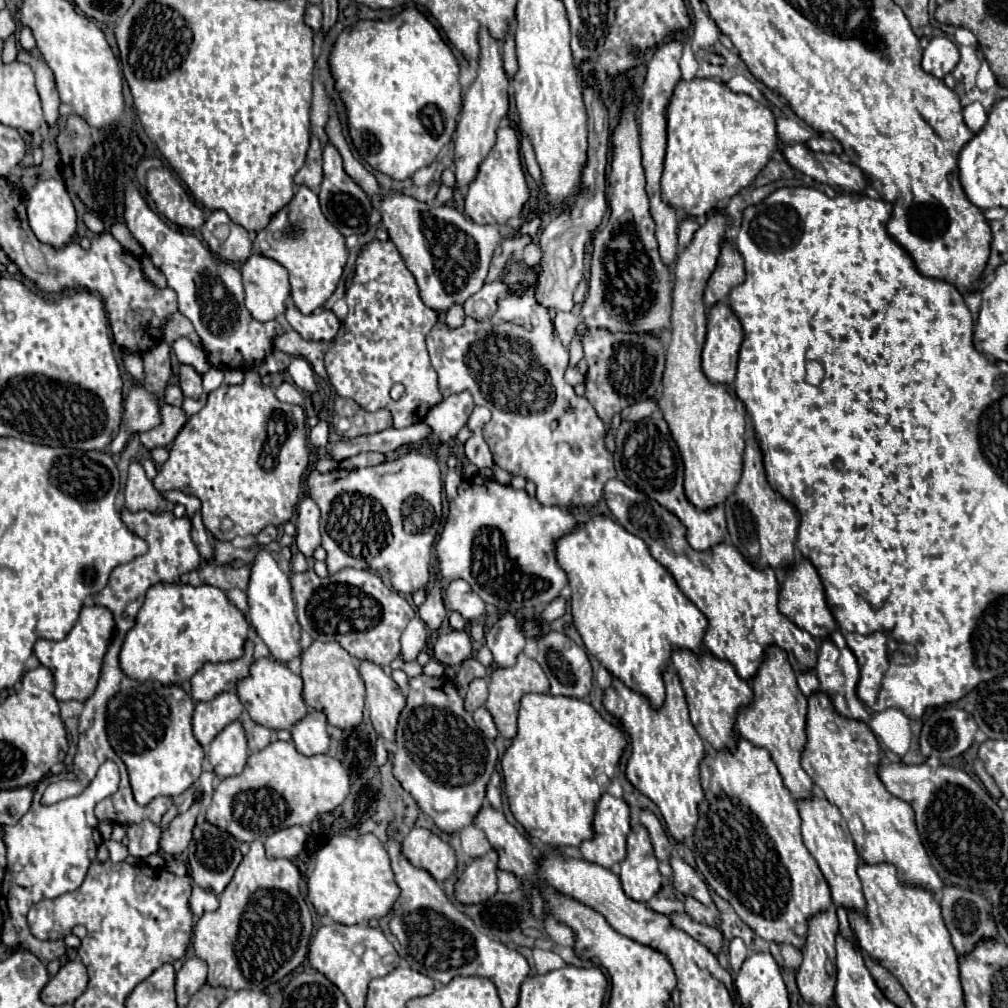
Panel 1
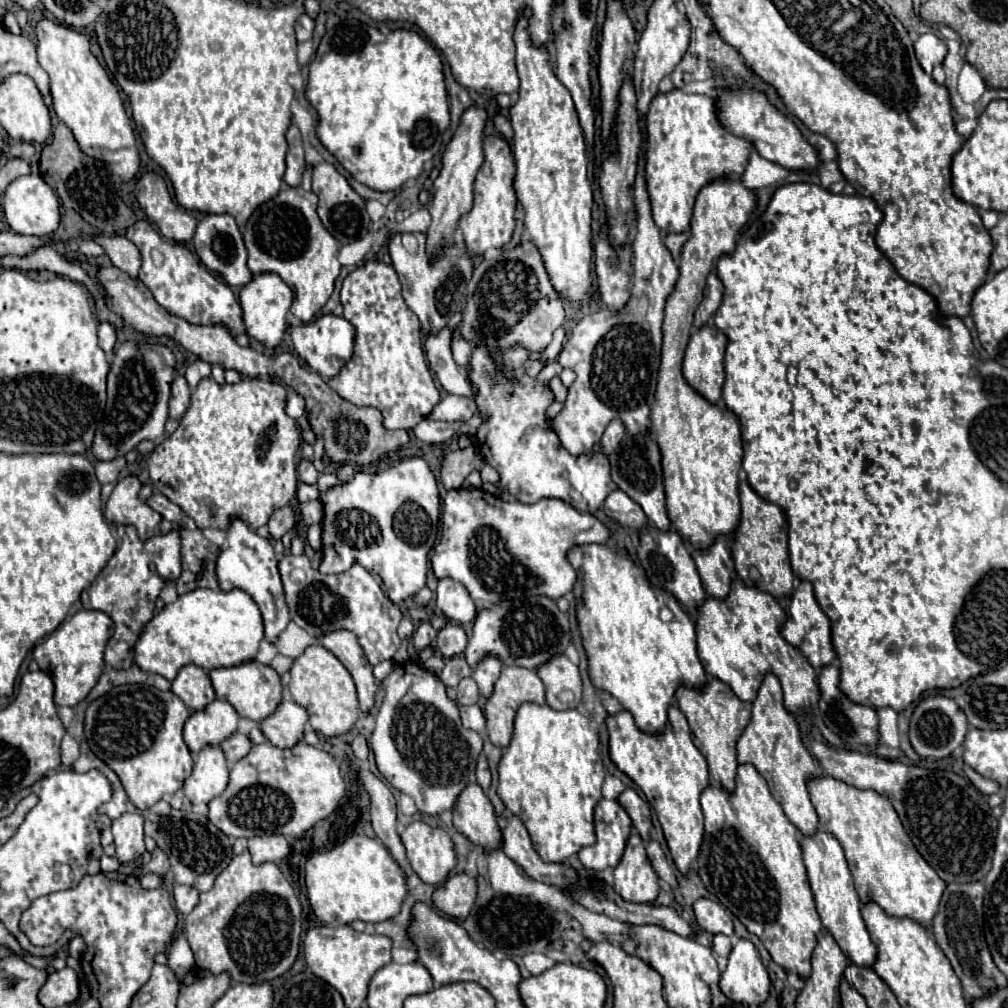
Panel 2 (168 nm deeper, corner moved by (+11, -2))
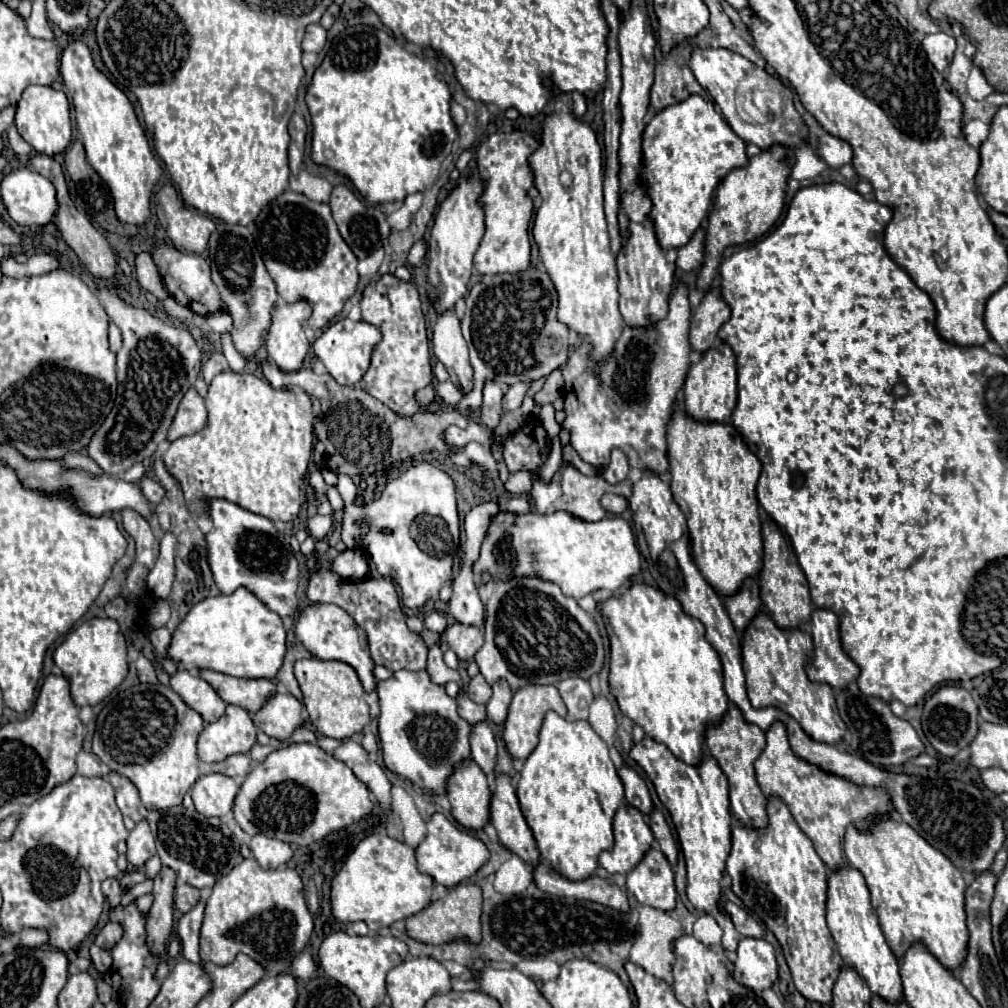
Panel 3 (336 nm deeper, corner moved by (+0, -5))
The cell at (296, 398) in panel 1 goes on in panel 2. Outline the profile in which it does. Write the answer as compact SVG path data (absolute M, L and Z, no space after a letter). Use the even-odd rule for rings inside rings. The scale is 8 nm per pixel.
M289 394L285 400L285 412L295 420L301 418L305 412L305 400L299 394Z

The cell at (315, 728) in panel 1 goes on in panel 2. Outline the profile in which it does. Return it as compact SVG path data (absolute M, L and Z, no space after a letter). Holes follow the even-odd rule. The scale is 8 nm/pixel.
M281 702L273 716L261 722L263 734L277 748L293 748L301 742L309 714L295 702Z

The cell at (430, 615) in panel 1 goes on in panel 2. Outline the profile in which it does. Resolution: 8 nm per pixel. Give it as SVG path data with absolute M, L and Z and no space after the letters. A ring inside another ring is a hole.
M429 622L419 624L419 628L417 628L415 634L413 634L413 648L415 648L415 652L419 652L419 650L423 650L425 646L429 646L435 636L437 636L437 630L435 630Z

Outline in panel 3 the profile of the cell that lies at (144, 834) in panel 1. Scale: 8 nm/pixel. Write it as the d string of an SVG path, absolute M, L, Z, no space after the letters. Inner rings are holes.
M146 821L136 823L136 827L130 831L128 837L128 853L126 859L132 863L136 869L142 869L144 863L156 855L156 845L154 845L154 835L150 831L150 825Z

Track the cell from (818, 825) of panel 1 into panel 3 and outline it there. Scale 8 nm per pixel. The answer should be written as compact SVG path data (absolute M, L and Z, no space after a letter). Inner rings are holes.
M850 867L840 871L830 871L826 919L828 919L828 929L838 945L844 963L866 981L866 985L874 995L882 997L888 1003L900 1003L904 999L902 981L900 981L900 963L892 955L892 949L884 939L884 933L876 919L876 911L872 911L870 905L868 887L860 871Z

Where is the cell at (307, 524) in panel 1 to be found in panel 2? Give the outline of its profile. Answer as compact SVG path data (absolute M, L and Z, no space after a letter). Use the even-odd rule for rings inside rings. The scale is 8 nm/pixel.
M311 500L311 502L299 502L297 504L297 510L299 510L299 526L301 526L301 532L305 532L311 524L317 524L321 520L321 504L317 500Z

